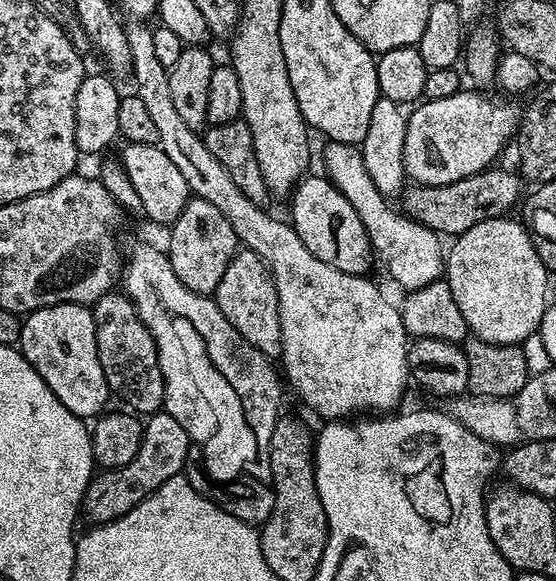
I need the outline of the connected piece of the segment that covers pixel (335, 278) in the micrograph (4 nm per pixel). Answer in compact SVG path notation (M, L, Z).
M143 22L126 25L134 95L145 102L157 125L159 149L169 154L192 193L217 206L217 210L229 218L229 226L233 226L240 245L267 261L277 286L283 339L281 372L286 383L291 383L296 394L327 422L343 422L360 414L387 414L398 409L403 391L409 385L409 337L399 308L383 297L382 290L371 278L345 274L321 262L321 258L313 258L286 219L270 216L266 207L245 198L237 182L229 178L229 170L209 154L202 135L189 130L177 114L169 94L168 69L157 62L153 31L147 26Z

